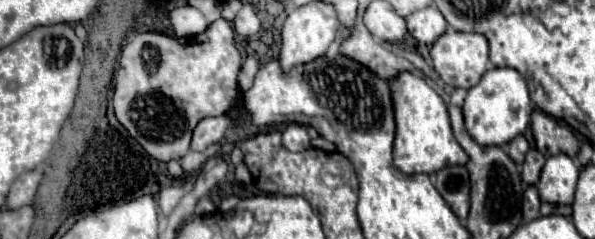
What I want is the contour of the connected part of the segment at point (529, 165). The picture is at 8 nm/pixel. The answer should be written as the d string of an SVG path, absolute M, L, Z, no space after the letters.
M529 149L529 151L527 151L527 155L525 155L523 173L521 173L521 175L523 175L523 181L525 181L527 185L537 183L537 179L539 179L539 173L541 173L543 165L545 165L545 157L543 157L537 149Z

